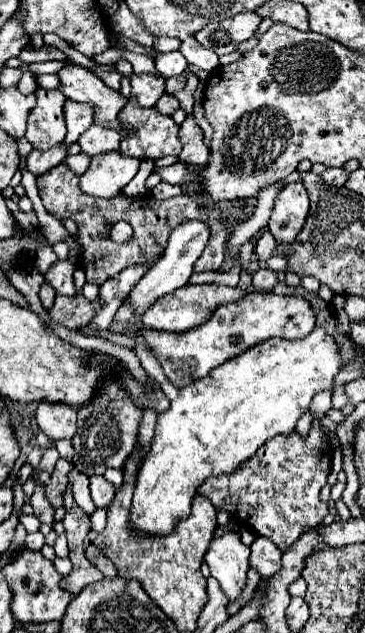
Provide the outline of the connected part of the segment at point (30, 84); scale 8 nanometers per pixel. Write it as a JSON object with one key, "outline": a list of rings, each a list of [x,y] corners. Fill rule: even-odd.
{"outline":[[[24,64],[22,68],[22,78],[20,78],[20,82],[18,82],[18,90],[22,92],[22,94],[32,94],[38,86],[36,86],[36,80],[34,80],[34,76],[32,76],[32,72],[28,72],[28,66]]]}

